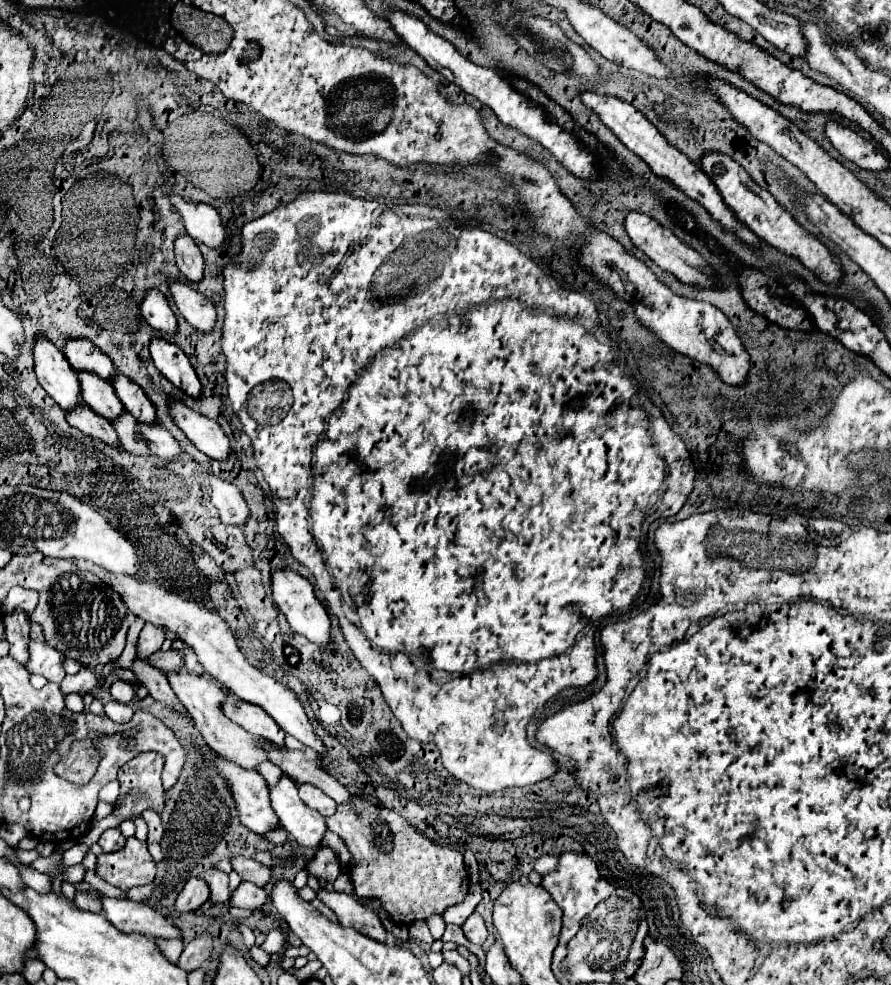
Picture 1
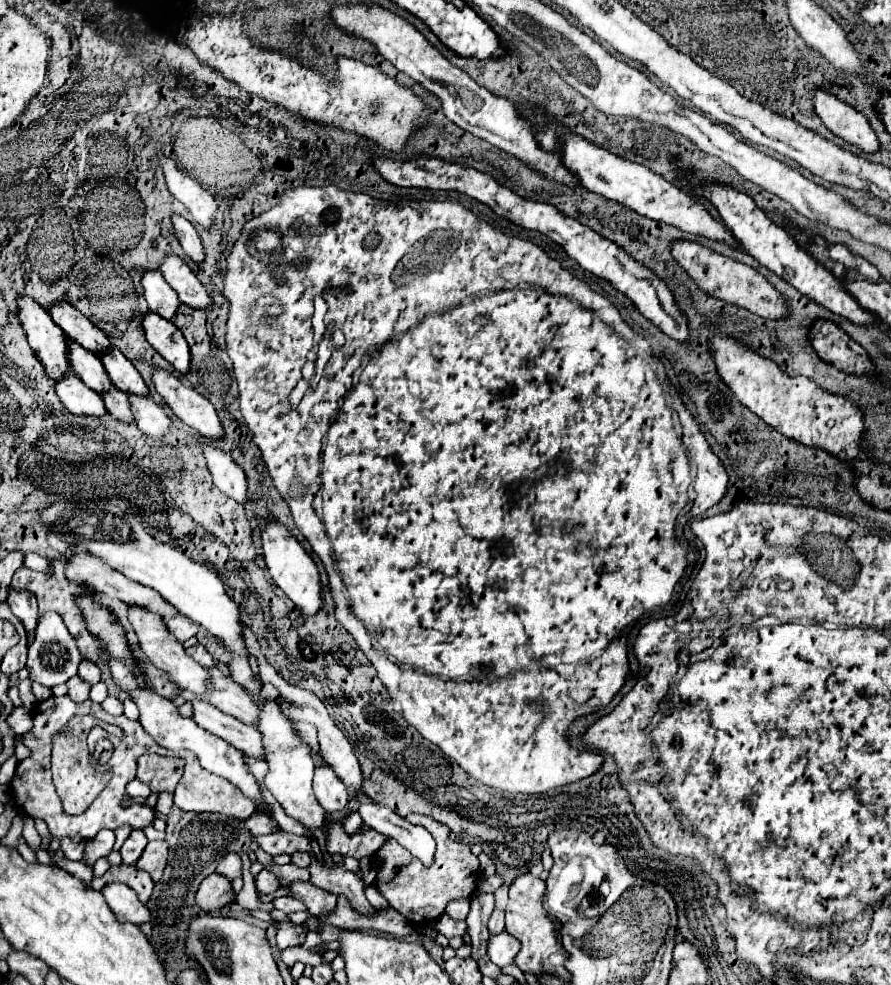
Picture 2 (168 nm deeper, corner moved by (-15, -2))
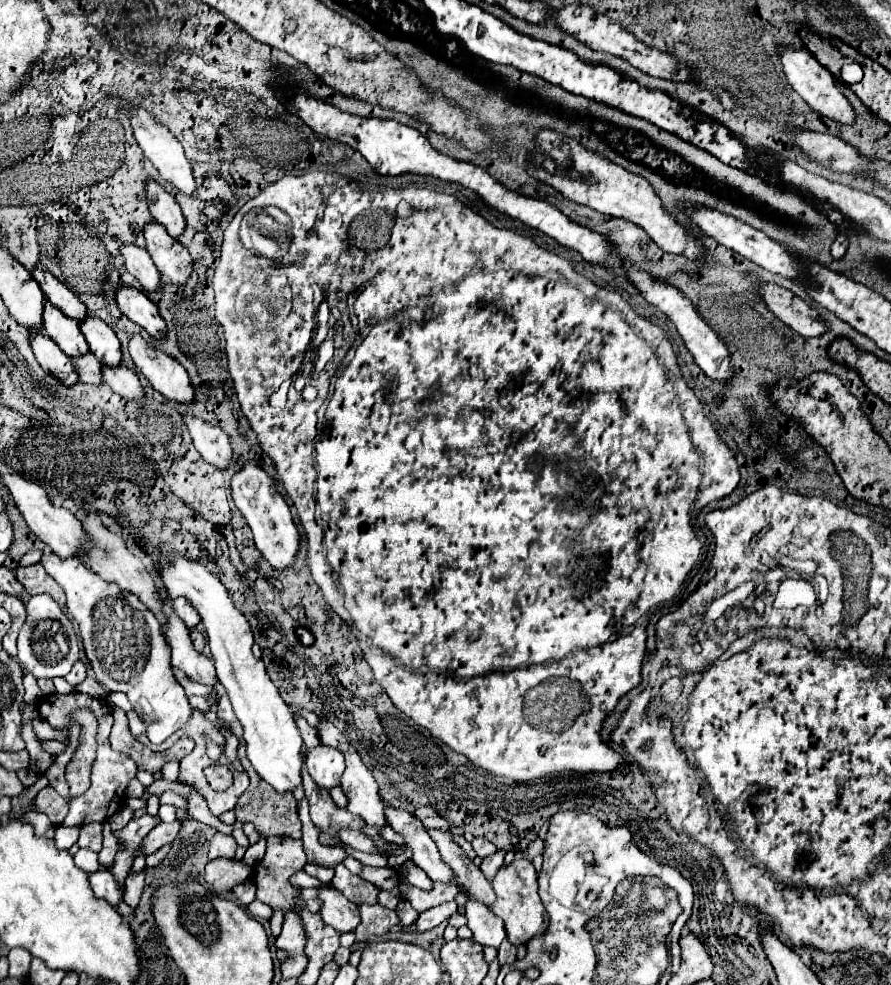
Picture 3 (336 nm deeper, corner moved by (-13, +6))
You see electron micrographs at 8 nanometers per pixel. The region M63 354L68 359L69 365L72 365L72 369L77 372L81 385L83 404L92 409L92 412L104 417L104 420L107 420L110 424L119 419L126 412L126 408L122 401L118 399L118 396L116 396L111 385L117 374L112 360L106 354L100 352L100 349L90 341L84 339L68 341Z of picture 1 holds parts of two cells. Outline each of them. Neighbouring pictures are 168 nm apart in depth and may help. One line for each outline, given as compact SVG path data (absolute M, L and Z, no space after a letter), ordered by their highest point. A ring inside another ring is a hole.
M68 341L63 354L77 373L92 373L93 376L101 377L101 380L110 383L115 380L117 372L112 360L90 341Z
M77 373L83 404L92 409L92 412L104 417L112 424L116 419L126 412L126 408L116 393L110 382L101 380L101 377L93 376L92 373Z

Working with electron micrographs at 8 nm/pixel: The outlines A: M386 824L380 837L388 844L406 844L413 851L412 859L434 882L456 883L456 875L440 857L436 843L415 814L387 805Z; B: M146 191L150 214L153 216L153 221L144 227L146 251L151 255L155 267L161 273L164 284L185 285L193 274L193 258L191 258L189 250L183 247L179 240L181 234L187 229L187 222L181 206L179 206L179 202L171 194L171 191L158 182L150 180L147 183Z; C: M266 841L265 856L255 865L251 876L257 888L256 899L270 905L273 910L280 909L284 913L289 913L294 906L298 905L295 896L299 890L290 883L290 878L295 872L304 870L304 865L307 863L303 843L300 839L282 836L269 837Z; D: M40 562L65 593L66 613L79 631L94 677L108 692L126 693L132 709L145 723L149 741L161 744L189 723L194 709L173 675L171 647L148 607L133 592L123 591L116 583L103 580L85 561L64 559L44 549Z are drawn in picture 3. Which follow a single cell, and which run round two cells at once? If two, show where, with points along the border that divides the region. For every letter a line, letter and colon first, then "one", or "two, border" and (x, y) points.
A: two, border (386, 824), (390, 825), (402, 837), (405, 843)
B: two, border (153, 221), (157, 221), (174, 238), (178, 239)
C: one
D: one

